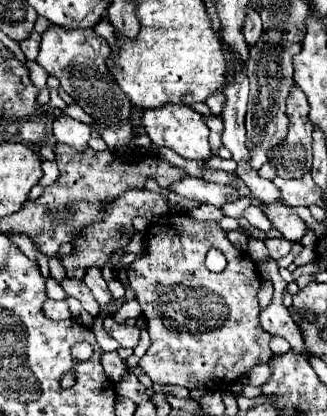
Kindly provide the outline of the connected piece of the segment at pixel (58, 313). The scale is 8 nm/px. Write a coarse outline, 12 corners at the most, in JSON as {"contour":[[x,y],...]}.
{"contour":[[45,301],[47,319],[69,319],[67,301]]}

